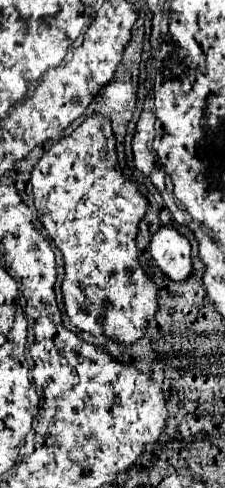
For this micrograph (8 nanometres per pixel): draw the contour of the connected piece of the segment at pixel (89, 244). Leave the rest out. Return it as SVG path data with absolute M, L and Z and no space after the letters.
M92 115L68 137L52 145L32 169L30 183L38 219L48 231L54 245L64 255L66 273L62 291L70 325L78 327L80 331L90 331L96 337L104 335L108 339L114 339L122 347L130 347L144 335L148 321L158 311L158 287L140 265L136 247L138 225L146 215L146 201L140 191L122 175L110 119Z

